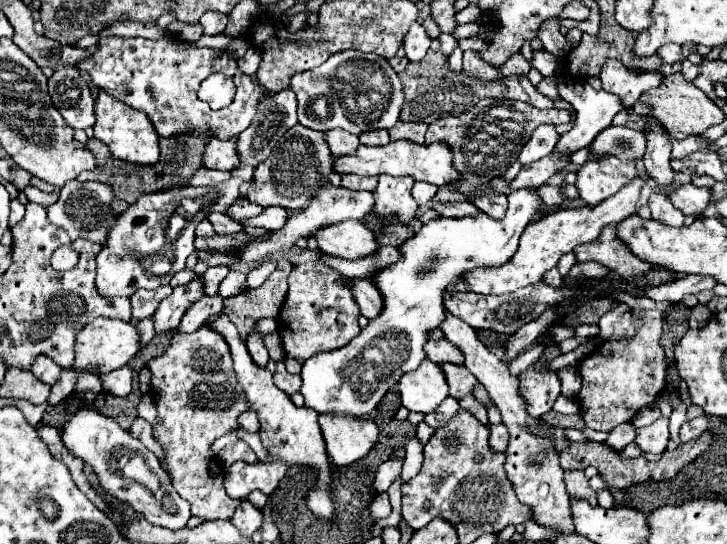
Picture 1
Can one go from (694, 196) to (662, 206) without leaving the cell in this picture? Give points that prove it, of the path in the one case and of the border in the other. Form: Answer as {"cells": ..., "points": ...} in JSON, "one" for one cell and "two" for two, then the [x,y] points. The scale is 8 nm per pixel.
{"cells":"two","points":[[667,193],[669,198],[672,200],[672,203],[678,209],[680,209],[682,213],[685,213],[685,215]]}

